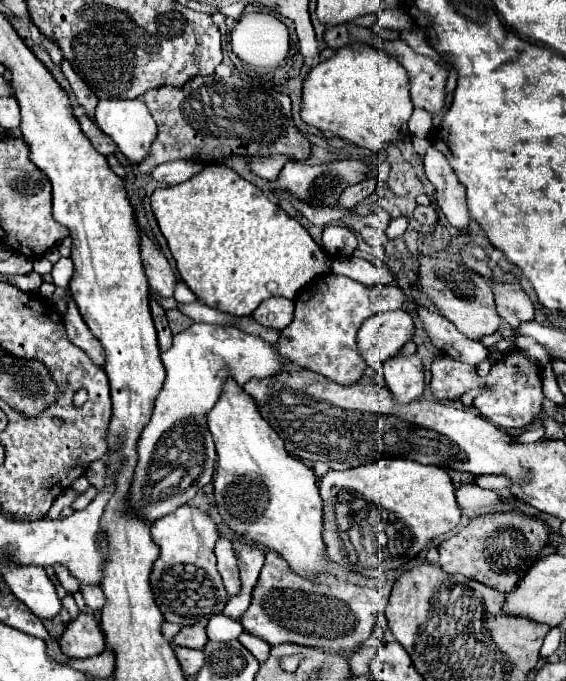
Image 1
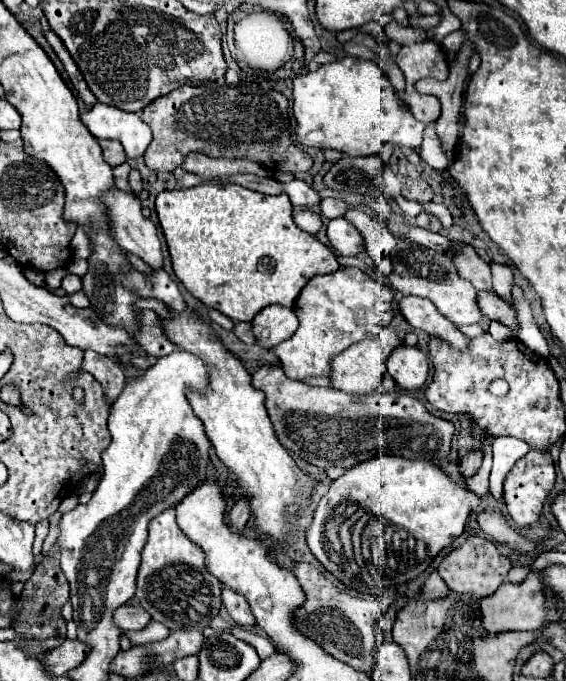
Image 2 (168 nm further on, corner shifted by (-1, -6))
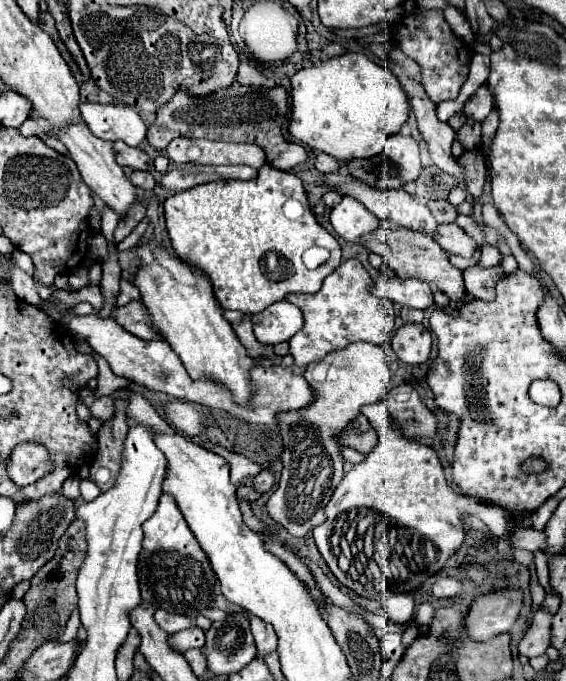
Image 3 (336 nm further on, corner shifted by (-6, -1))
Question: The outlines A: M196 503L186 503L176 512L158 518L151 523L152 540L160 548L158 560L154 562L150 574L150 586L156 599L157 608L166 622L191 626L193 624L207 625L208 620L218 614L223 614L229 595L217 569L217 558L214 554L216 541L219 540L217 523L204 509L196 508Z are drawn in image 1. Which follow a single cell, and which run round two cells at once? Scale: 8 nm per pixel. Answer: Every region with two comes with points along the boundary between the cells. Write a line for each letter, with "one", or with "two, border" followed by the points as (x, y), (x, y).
A: one

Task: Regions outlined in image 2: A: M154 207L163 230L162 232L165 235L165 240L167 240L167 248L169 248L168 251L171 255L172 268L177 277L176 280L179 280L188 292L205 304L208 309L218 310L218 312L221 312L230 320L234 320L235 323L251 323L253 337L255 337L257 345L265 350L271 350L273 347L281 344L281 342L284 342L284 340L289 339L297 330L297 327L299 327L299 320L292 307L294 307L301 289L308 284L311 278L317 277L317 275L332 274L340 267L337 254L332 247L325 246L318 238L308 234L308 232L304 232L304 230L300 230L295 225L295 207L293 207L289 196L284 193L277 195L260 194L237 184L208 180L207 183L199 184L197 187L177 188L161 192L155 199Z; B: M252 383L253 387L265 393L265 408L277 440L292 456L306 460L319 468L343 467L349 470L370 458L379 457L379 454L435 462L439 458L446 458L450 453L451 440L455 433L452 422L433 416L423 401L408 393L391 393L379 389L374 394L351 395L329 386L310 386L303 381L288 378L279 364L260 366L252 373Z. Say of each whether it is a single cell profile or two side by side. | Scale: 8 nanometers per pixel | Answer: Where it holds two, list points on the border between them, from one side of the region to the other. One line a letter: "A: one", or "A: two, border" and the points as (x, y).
A: two, border (291, 308), (272, 303), (263, 307), (250, 322)
B: one

